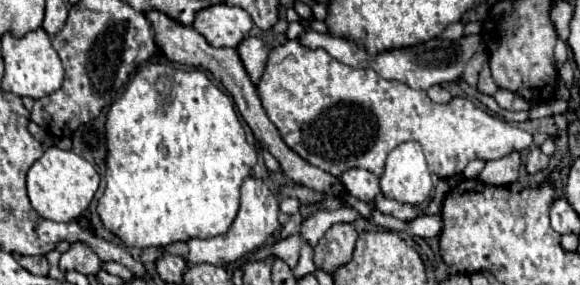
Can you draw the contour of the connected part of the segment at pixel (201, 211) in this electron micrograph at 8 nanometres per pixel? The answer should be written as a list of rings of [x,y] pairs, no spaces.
[[[158,62],[142,65],[127,84],[121,100],[111,104],[105,130],[107,188],[99,198],[97,214],[105,228],[119,236],[125,246],[163,248],[191,238],[221,236],[229,230],[239,210],[241,182],[251,174],[257,150],[245,140],[233,100],[203,72],[185,72]]]

